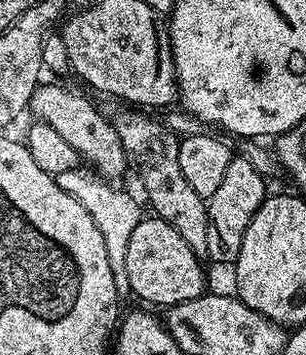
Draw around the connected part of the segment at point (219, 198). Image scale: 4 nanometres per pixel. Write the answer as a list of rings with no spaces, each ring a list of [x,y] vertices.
[[[231,156],[228,171],[220,183],[220,188],[208,198],[206,203],[206,210],[208,211],[208,258],[211,262],[215,261],[218,265],[227,264],[226,266],[229,266],[237,261],[240,247],[244,243],[244,231],[248,231],[248,223],[252,223],[252,215],[256,215],[256,211],[260,211],[260,207],[268,196],[266,185],[268,185],[267,178],[262,177],[260,171],[256,171],[256,167],[252,167],[252,163],[248,163],[246,157]]]

